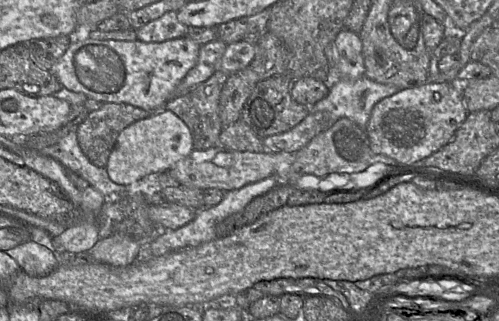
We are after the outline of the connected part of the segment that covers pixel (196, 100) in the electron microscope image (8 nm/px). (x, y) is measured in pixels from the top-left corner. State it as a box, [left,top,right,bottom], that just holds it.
[165,71,229,150]

